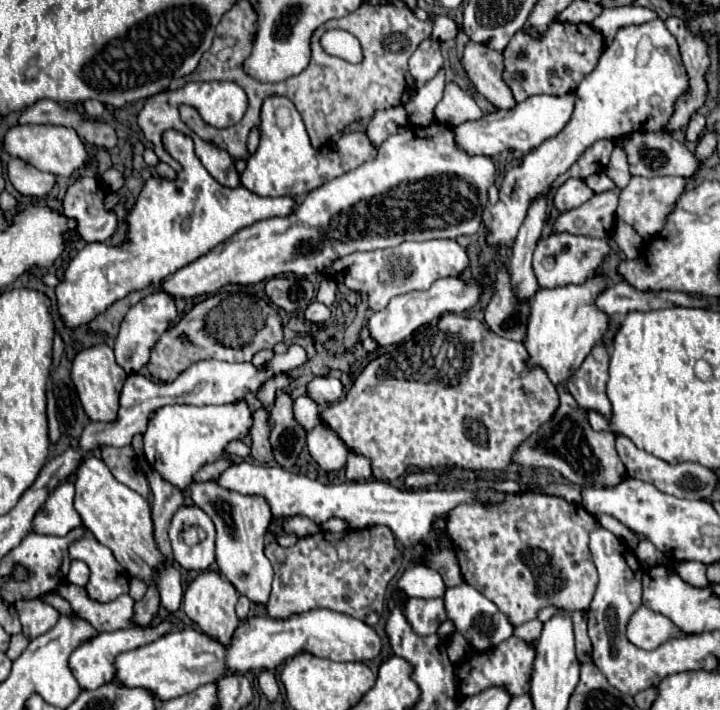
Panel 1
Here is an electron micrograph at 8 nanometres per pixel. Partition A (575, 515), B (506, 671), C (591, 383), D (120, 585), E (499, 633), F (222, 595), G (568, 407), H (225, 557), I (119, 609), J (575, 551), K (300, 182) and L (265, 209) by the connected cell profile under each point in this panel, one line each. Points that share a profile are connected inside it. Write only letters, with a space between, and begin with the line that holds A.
A J
B
C
D
E
F
G
H
I
K
L

